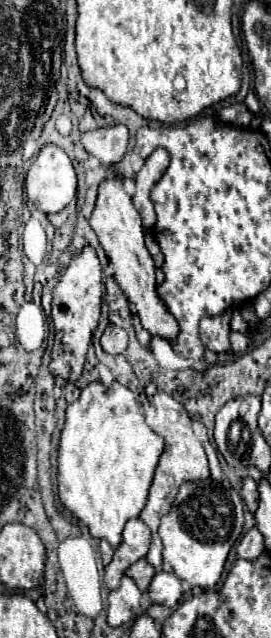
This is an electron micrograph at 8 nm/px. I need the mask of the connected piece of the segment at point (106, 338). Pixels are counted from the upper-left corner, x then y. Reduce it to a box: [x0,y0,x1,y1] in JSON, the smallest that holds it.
[101,324,127,354]

